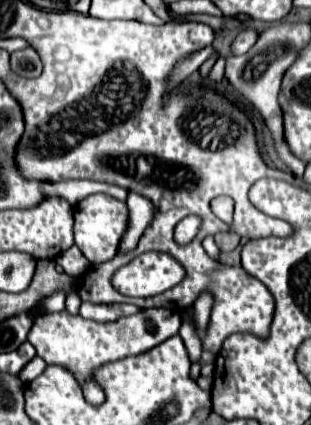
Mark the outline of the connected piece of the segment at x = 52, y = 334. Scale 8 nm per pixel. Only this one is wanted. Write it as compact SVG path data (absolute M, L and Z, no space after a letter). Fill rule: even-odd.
M142 309L138 315L132 315L130 319L118 319L114 323L94 323L82 319L80 315L72 317L62 311L43 313L35 317L27 340L34 345L38 357L42 357L48 365L58 365L74 373L74 377L82 385L86 401L92 405L100 405L106 397L102 387L94 381L94 373L102 365L146 353L148 349L154 349L166 339L178 335L178 329L180 315L170 309Z

